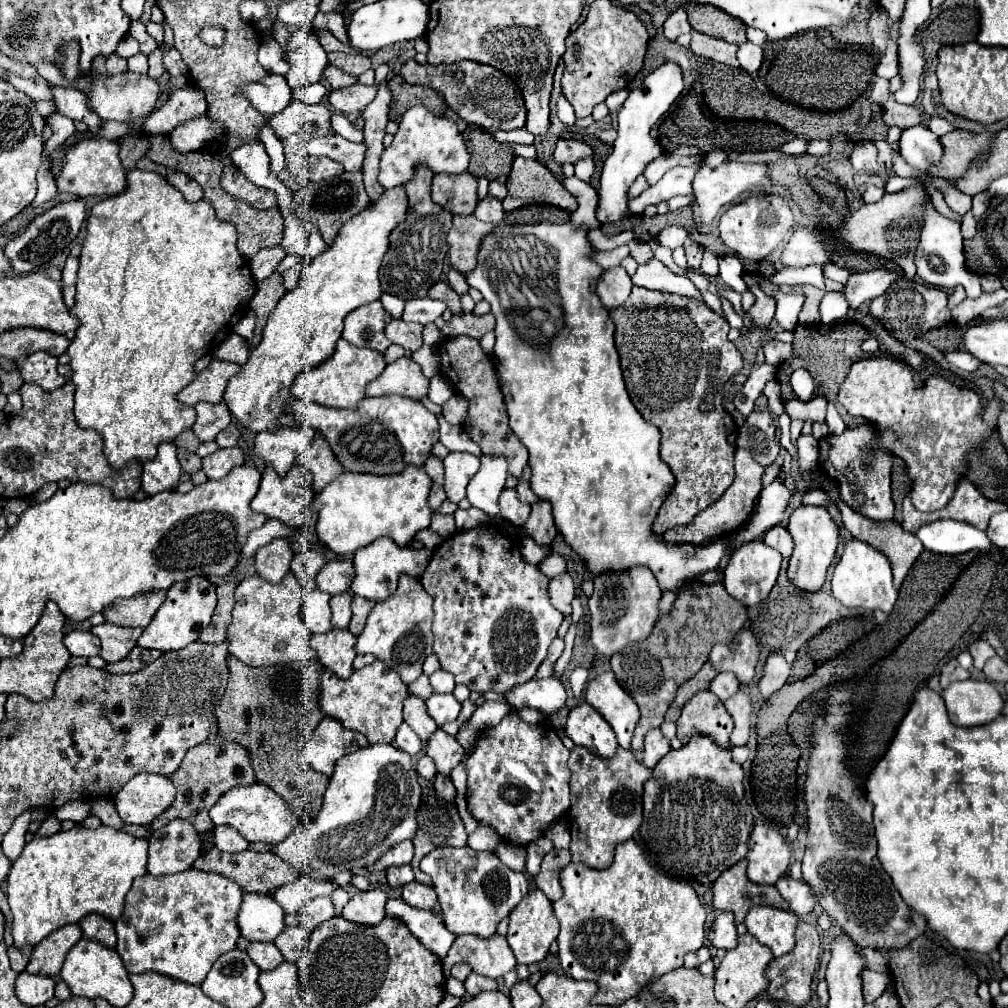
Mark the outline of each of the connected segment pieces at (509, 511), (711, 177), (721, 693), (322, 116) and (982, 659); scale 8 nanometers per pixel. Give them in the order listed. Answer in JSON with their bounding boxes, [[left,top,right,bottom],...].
[[501,488,531,526],[691,160,769,232],[709,672,739,700],[267,100,335,140],[969,640,993,670]]

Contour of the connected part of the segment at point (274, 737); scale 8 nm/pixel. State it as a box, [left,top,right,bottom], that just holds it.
[215,654,329,818]

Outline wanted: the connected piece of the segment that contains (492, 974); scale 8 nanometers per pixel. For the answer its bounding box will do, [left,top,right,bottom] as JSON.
[443,934,517,980]

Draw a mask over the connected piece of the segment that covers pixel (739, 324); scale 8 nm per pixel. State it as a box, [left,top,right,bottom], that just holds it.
[721,298,743,328]

